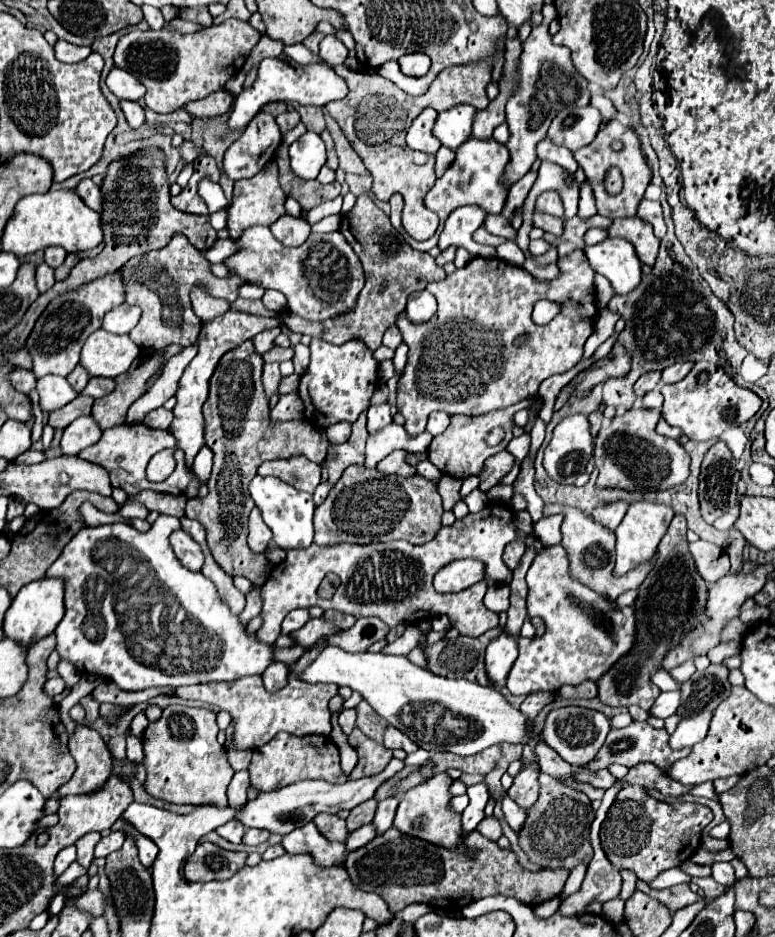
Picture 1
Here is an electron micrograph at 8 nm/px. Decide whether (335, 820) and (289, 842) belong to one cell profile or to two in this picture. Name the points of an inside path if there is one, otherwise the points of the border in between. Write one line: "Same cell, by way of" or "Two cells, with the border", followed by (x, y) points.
Two cells, with the border (314, 820), (315, 825), (319, 830), (319, 833), (321, 833), (321, 835), (323, 835), (325, 839), (328, 839), (332, 842), (345, 844)

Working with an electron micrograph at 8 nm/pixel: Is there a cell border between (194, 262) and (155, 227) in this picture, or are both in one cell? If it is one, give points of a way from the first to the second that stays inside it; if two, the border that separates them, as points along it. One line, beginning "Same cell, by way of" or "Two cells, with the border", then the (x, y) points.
Two cells, with the border (117, 272), (129, 259), (165, 247), (172, 240), (176, 232), (182, 232), (197, 249), (204, 252)

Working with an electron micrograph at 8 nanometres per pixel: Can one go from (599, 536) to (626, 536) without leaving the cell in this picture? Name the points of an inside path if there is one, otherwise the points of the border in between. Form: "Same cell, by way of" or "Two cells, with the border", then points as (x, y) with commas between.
Two cells, with the border (614, 531), (616, 535), (614, 576), (625, 576), (629, 571), (640, 567), (643, 563), (649, 562), (656, 556)

